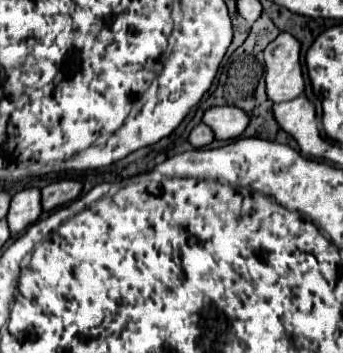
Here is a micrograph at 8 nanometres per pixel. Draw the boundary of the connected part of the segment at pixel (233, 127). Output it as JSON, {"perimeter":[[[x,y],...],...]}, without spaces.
{"perimeter":[[[214,106],[202,114],[202,122],[212,128],[218,140],[230,140],[244,132],[248,126],[248,116],[234,106]]]}

